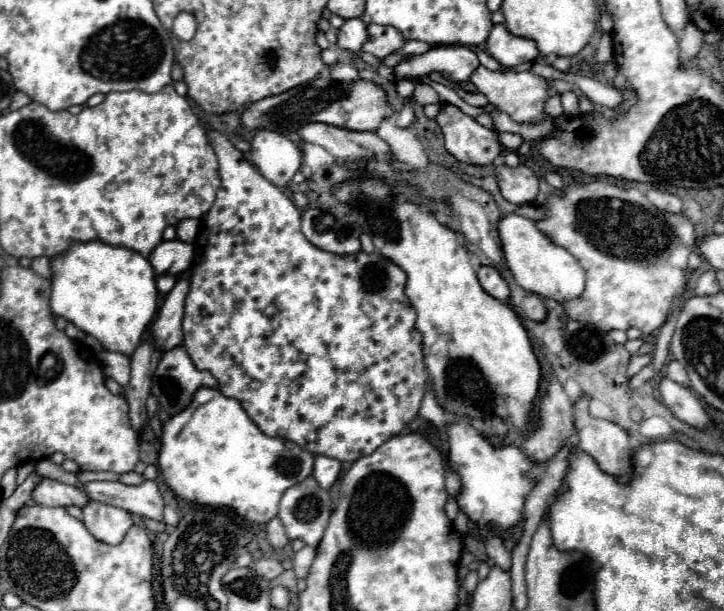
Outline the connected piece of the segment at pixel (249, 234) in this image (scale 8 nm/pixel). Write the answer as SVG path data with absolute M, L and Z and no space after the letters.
M207 130L209 144L213 146L217 160L219 160L219 176L221 188L217 198L207 212L203 226L195 240L195 256L191 264L189 276L189 294L185 298L185 316L183 316L183 344L199 370L209 370L219 380L219 390L239 400L247 416L269 436L277 436L283 440L291 440L301 448L307 448L313 454L323 454L337 458L341 462L355 462L361 456L375 452L385 440L399 434L405 424L409 424L421 406L425 394L425 364L423 364L423 348L421 348L421 334L415 328L415 310L405 298L405 272L393 264L391 260L383 258L381 254L365 254L363 250L349 256L329 254L321 248L315 248L301 232L301 212L285 196L283 190L273 186L265 180L259 170L243 158L243 154L229 142L229 138L217 130Z

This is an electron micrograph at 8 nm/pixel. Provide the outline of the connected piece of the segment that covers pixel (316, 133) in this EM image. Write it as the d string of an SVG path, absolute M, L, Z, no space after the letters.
M305 124L297 130L305 142L319 144L331 152L337 160L355 158L377 158L391 160L391 152L385 140L375 132L351 132L347 128L335 128L331 124Z

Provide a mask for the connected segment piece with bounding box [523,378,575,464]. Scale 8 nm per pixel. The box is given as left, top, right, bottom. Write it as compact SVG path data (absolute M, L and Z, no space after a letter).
M553 378L539 404L539 428L529 432L523 450L543 464L569 442L573 432L573 402L567 398L561 382Z

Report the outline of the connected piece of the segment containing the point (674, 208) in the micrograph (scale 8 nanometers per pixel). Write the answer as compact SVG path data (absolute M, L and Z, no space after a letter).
M649 190L647 198L659 210L673 212L673 214L681 212L681 198L675 196L675 194L669 194L669 192L663 192L663 190Z

